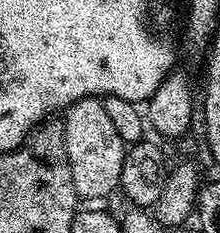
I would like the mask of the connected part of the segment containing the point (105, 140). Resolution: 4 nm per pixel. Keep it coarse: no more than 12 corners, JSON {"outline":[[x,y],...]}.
{"outline":[[97,97],[64,108],[82,200],[121,186],[127,145]]}

